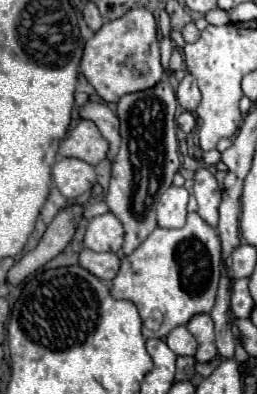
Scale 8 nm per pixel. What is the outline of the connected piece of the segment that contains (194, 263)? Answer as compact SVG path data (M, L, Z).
M189 213L185 227L157 227L131 255L121 257L121 267L111 281L111 295L137 305L145 337L163 339L171 329L187 325L193 315L211 313L221 275L219 259L221 243L215 229L197 213Z

